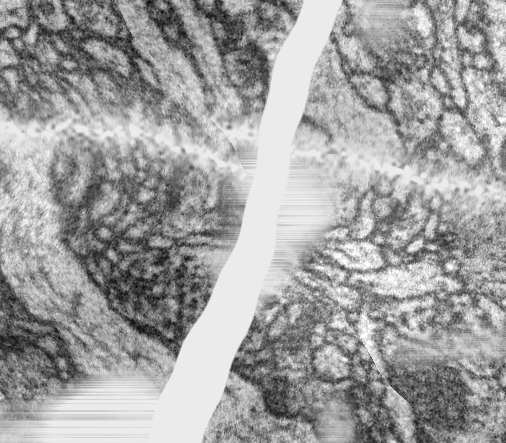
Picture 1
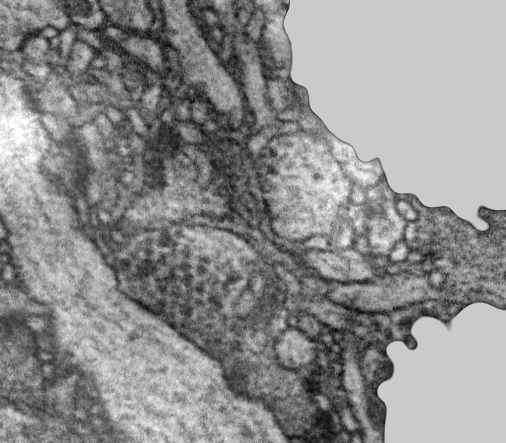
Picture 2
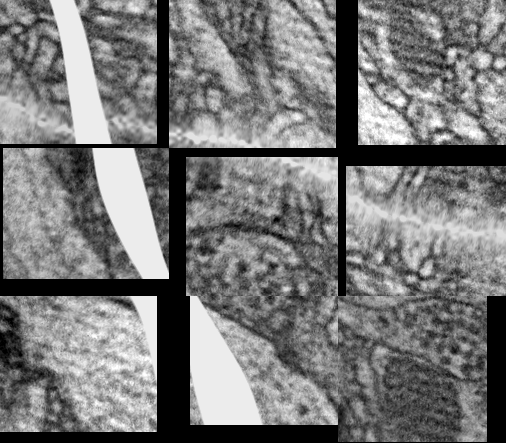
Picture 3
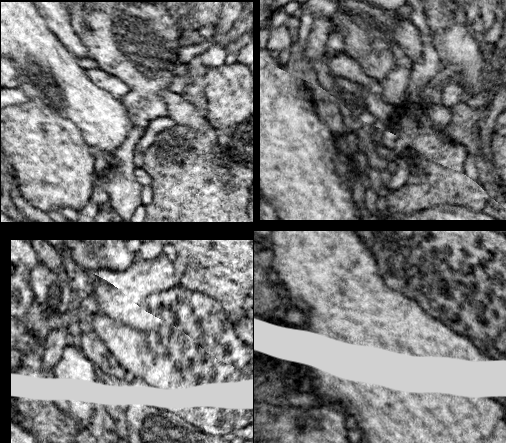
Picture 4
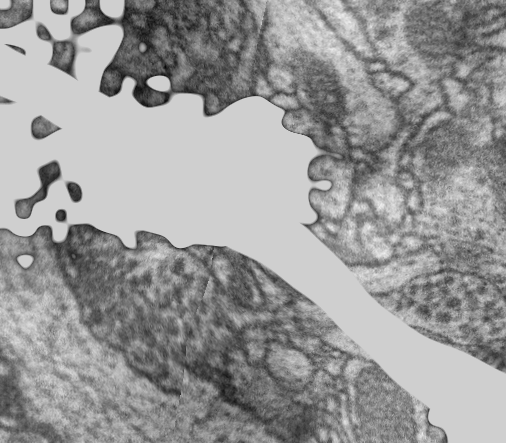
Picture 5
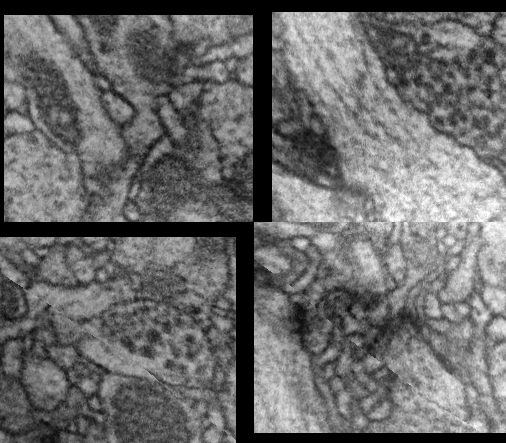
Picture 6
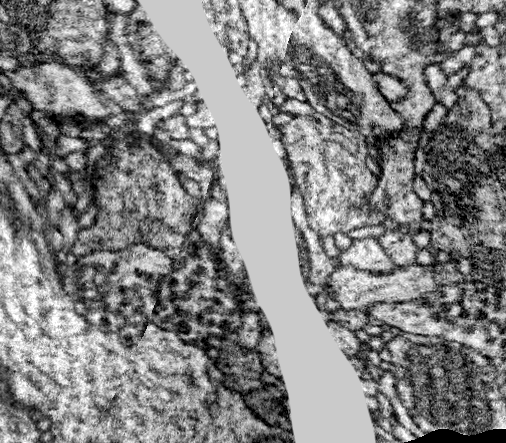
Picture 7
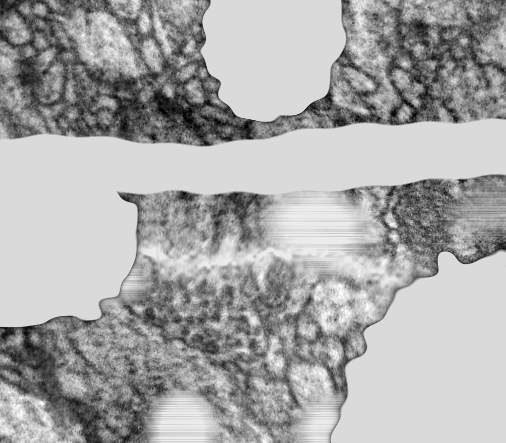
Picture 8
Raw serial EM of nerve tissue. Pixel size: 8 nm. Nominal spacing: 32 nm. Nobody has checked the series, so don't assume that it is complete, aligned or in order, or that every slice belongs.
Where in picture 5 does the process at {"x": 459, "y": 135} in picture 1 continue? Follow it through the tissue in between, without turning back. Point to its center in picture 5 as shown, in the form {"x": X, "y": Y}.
{"x": 459, "y": 99}

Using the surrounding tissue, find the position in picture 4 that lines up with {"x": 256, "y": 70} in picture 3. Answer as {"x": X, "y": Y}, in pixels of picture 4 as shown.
{"x": 502, "y": 67}

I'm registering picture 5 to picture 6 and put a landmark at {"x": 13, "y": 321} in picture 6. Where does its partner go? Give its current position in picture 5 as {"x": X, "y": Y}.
{"x": 247, "y": 308}

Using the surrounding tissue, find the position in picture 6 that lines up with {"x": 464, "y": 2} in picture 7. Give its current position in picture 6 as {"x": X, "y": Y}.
{"x": 195, "y": 36}

